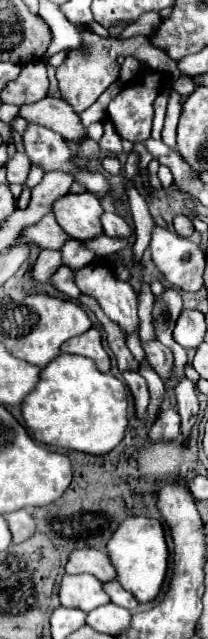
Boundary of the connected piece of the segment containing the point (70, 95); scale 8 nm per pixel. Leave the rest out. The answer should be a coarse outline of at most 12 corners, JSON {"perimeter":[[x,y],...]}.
{"perimeter":[[82,29],[56,69],[64,101],[86,111],[120,77],[118,55],[136,51],[152,69],[182,77],[148,37],[104,39]]}

